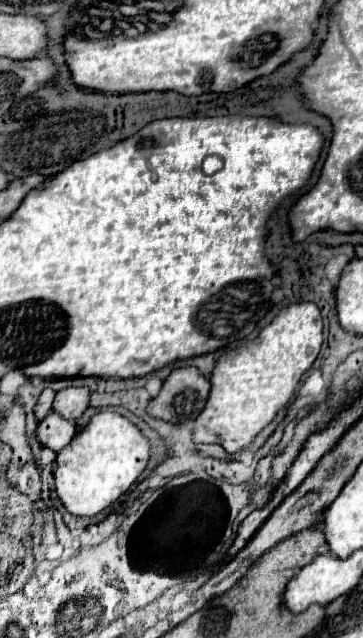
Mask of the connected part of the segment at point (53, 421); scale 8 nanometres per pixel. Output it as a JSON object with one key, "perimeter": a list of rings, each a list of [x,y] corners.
{"perimeter":[[[51,413],[47,415],[39,427],[37,427],[37,437],[39,441],[53,449],[53,451],[59,451],[63,449],[65,445],[71,443],[71,439],[75,437],[77,433],[77,427],[73,421],[67,421],[65,417],[59,417],[59,413]]]}

